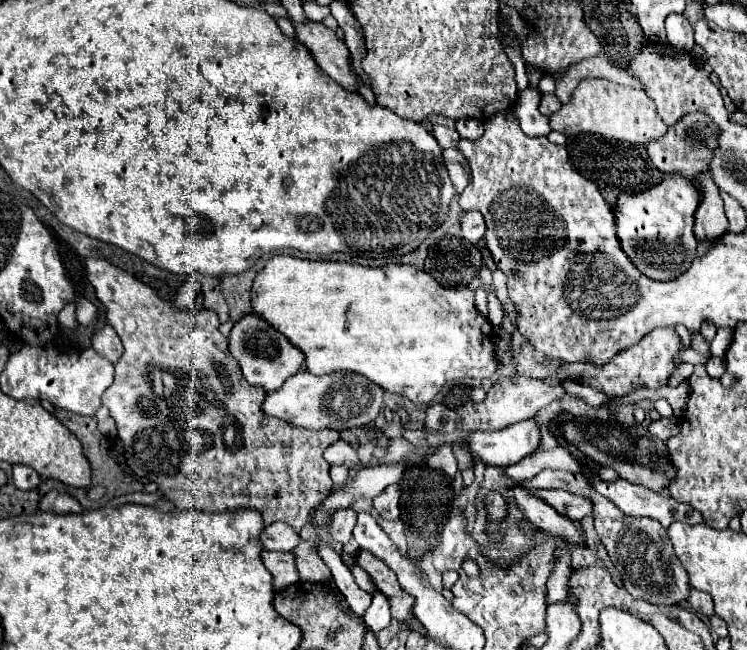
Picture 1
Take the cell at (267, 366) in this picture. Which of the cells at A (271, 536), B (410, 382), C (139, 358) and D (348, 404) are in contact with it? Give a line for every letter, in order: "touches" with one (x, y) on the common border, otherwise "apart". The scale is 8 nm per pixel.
A: apart
B: touches (283, 334)
C: touches (241, 369)
D: touches (285, 379)

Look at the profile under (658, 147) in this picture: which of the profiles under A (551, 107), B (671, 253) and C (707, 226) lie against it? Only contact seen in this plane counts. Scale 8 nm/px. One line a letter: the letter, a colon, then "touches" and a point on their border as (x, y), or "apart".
A: apart
B: touches (677, 175)
C: touches (699, 171)

